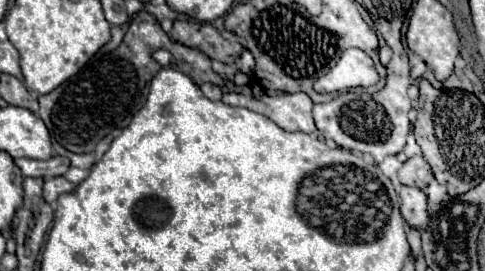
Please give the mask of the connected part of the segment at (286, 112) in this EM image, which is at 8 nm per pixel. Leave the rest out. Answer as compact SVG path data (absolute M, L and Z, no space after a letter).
M224 93L222 101L232 107L246 107L272 119L284 131L314 133L316 125L312 119L312 99L306 93L264 93L262 97Z

